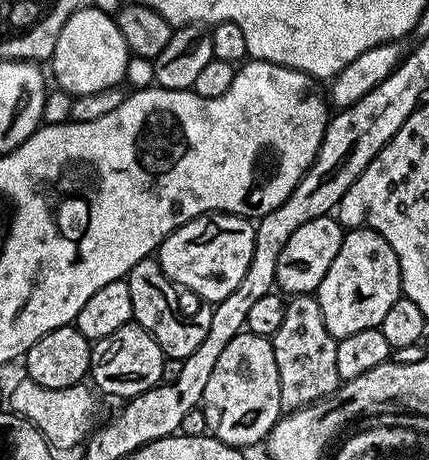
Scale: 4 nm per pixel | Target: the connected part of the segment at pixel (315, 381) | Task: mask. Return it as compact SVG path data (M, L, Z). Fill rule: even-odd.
M295 295L286 302L283 313L283 325L271 336L275 361L279 365L279 397L281 406L286 412L298 411L312 403L318 403L336 393L343 380L339 377L339 365L337 364L338 340L323 325L323 317L319 309L319 301L313 295Z

